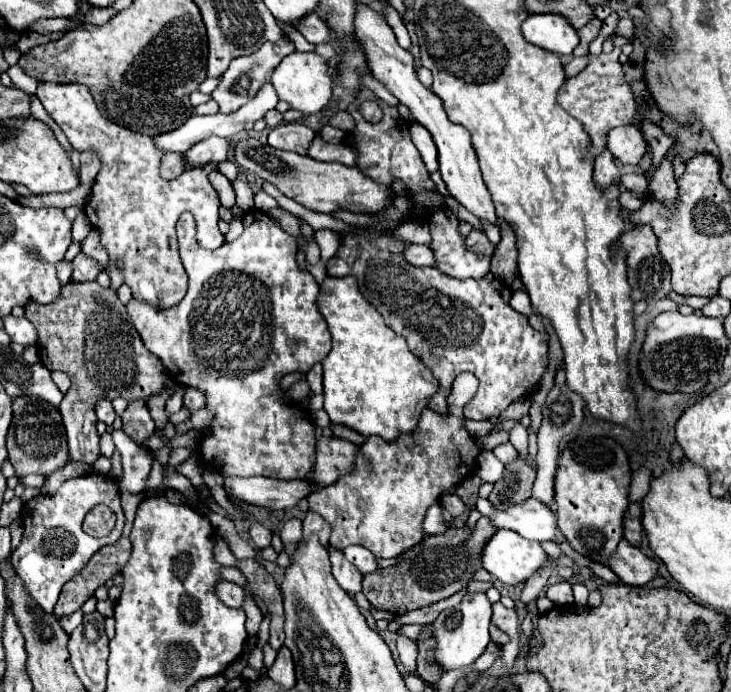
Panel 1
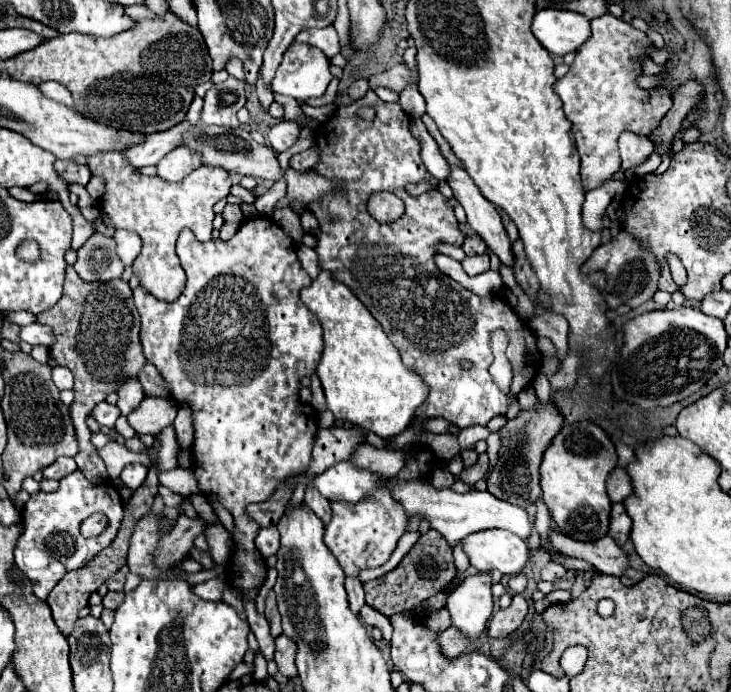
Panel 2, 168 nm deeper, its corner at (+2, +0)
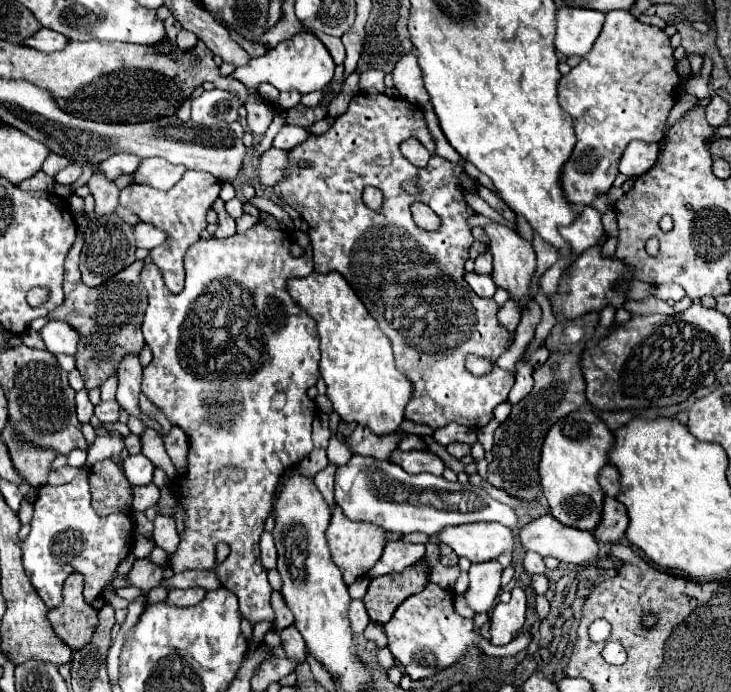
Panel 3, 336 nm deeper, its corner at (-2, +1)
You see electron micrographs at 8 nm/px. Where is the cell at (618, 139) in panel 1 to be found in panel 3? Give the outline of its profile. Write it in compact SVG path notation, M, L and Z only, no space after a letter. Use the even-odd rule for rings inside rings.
M632 140L622 154L620 172L630 178L636 178L636 176L648 172L658 158L658 148L660 148L660 144L656 144L656 142L648 144L648 142Z

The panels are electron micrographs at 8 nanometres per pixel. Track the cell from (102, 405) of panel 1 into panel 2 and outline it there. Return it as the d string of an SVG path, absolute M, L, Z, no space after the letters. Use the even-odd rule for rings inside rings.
M102 401L92 409L92 417L100 423L100 427L114 427L116 419L120 417L120 409L116 405Z

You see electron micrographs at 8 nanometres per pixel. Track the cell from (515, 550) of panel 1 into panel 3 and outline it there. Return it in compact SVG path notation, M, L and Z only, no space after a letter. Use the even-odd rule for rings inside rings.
M496 522L444 528L438 540L448 544L458 556L466 556L472 564L496 560L504 552L516 554L516 540L512 530Z

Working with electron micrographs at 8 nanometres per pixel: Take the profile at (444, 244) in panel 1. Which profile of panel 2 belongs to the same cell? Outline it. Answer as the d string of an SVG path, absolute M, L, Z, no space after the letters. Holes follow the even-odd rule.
M484 253L484 255L474 255L474 257L466 257L464 261L462 261L462 267L464 267L464 271L468 273L468 275L480 275L480 273L484 273L484 271L488 271L490 269L490 257L488 257L488 253Z

